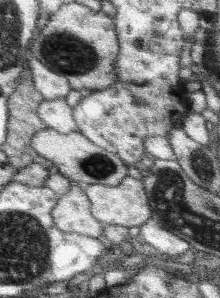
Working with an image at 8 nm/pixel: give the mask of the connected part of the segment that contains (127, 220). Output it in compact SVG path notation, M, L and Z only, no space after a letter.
M133 176L124 177L117 186L97 183L83 188L94 217L104 224L141 226L151 216L143 184Z

